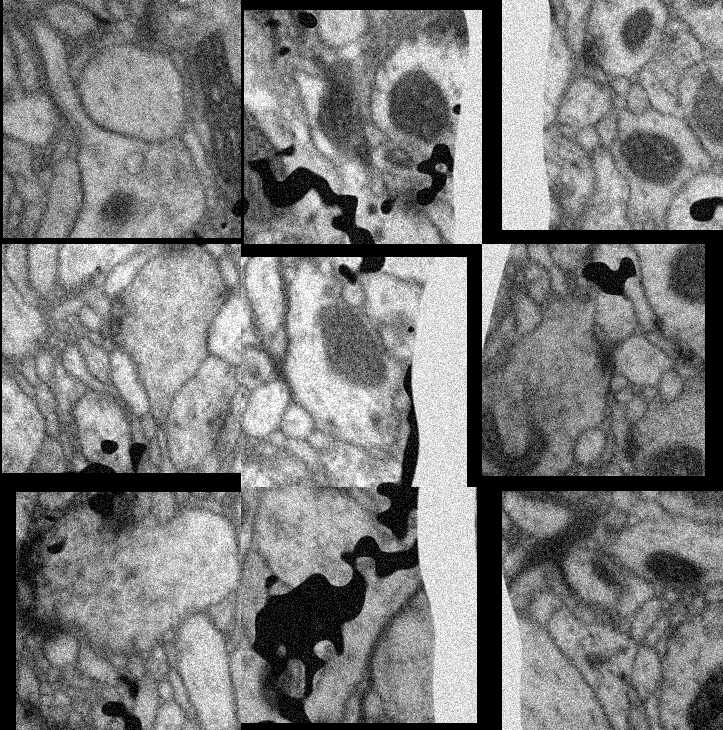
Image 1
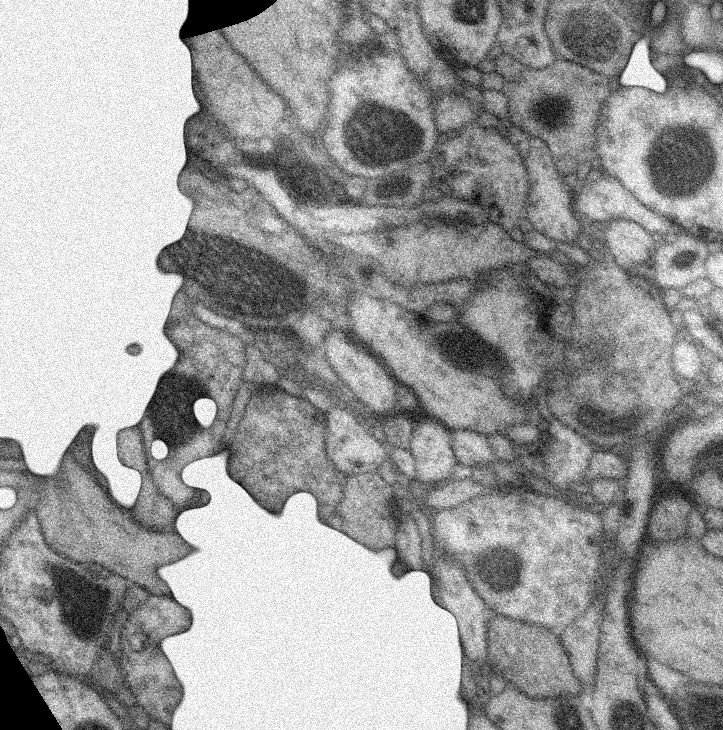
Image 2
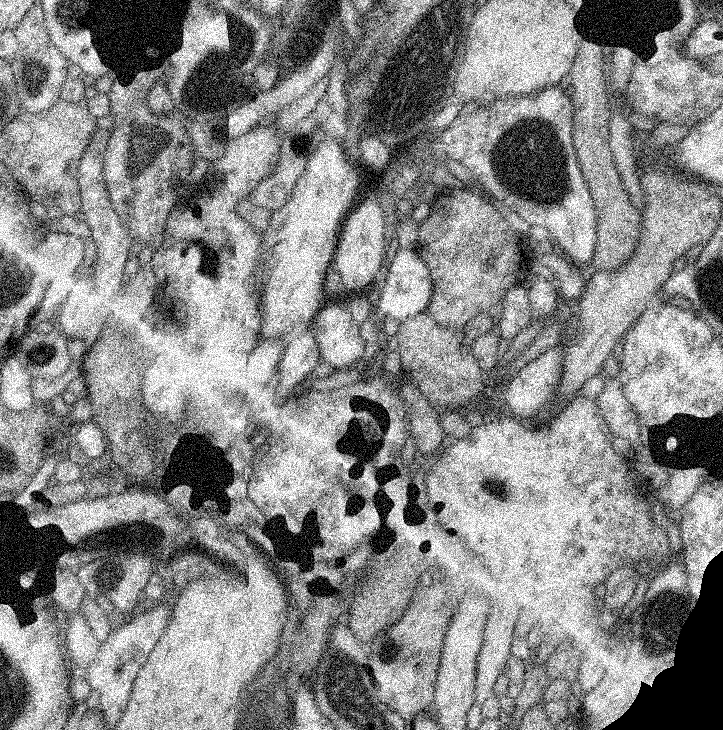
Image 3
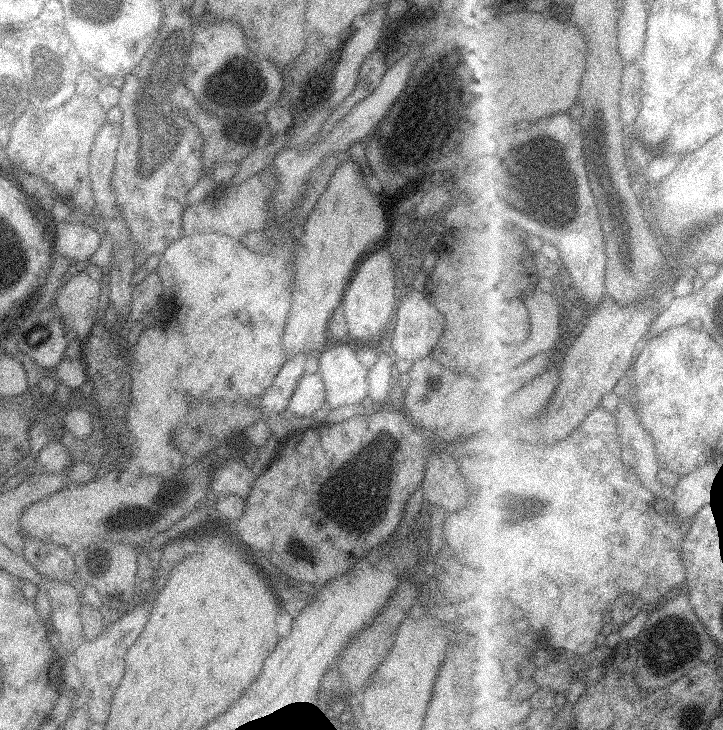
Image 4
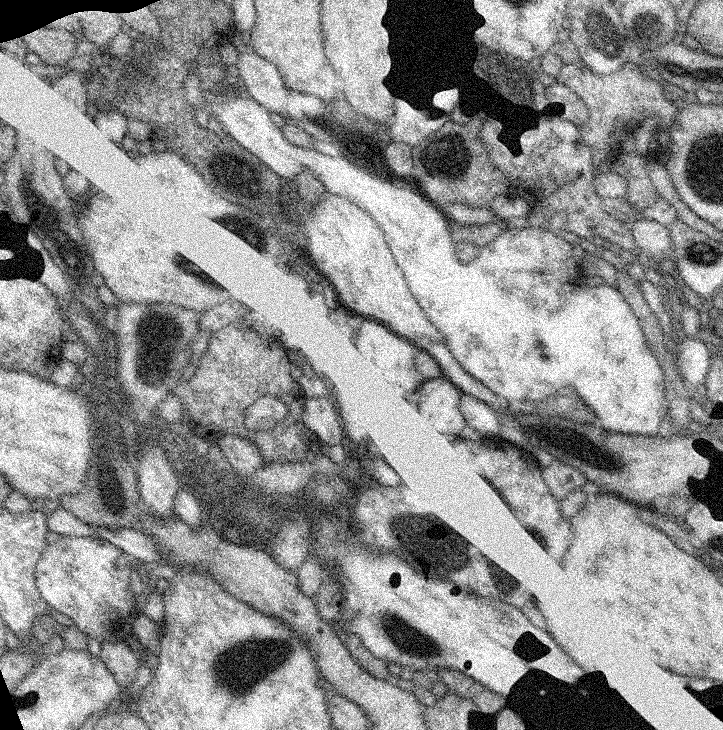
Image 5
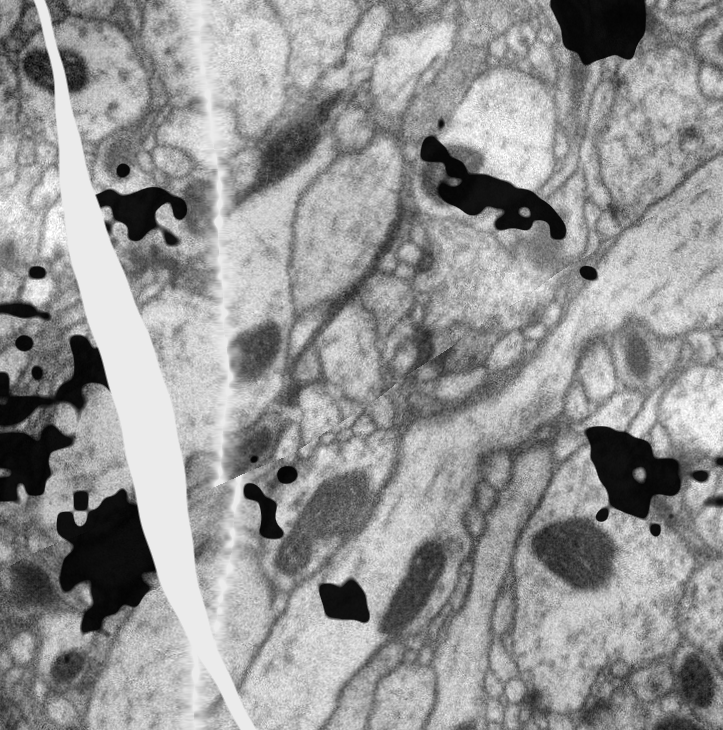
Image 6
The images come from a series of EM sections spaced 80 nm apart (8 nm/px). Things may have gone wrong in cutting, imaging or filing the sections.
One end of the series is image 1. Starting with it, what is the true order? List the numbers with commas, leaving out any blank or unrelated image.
1, 2, 3, 4, 5, 6

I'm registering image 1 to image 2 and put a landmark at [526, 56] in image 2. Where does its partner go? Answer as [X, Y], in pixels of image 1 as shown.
[657, 99]

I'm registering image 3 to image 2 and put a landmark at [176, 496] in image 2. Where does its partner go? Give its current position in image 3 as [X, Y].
[583, 235]

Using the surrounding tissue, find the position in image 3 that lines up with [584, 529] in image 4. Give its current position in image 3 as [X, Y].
[577, 511]

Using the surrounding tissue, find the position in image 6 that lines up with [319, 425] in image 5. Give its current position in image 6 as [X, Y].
[407, 364]

